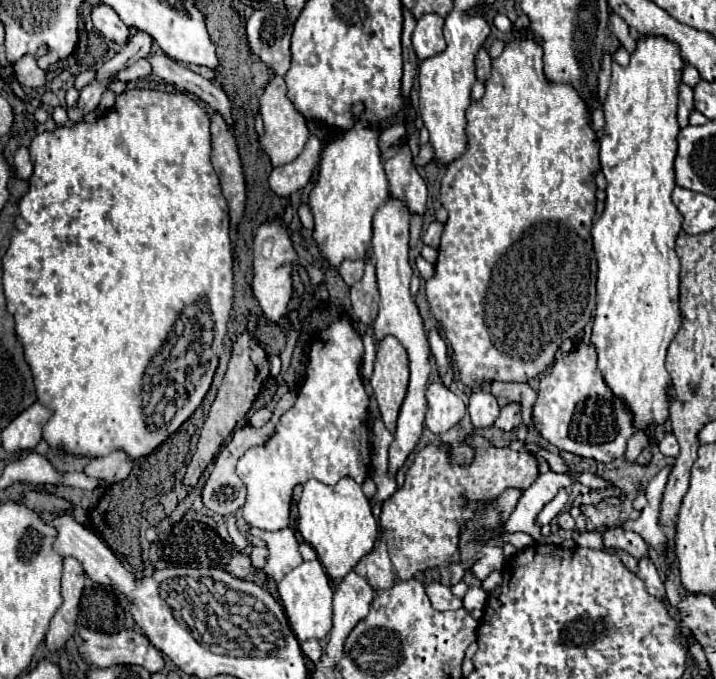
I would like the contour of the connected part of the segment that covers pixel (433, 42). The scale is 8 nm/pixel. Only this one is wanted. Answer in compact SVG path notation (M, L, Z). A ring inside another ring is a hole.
M428 13L418 19L418 25L412 35L412 47L420 61L436 53L442 53L446 49L442 29L444 29L444 19L436 13Z

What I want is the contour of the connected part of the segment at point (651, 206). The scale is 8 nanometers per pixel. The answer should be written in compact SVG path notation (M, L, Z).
M640 37L638 47L630 57L630 65L628 67L620 67L620 65L612 67L612 81L610 81L608 97L606 97L606 103L604 103L606 129L604 129L604 137L600 139L600 165L602 165L602 173L604 173L604 177L608 181L608 187L606 187L604 213L592 225L594 253L596 253L596 261L598 261L598 283L596 283L596 311L590 341L596 347L598 369L602 371L608 389L628 405L628 411L632 413L632 419L636 421L636 429L640 429L640 431L654 431L658 425L662 425L668 419L668 409L670 409L670 403L672 403L672 397L668 395L668 389L672 387L672 381L670 381L668 371L664 369L664 359L666 359L666 349L668 349L670 341L674 339L676 331L680 329L680 321L682 321L680 307L678 307L680 259L678 259L678 255L674 251L676 237L678 237L678 233L682 229L682 215L680 215L680 211L676 209L676 205L670 199L672 189L676 187L676 181L674 181L674 157L676 157L676 147L678 147L676 137L680 133L680 127L678 127L678 121L676 121L676 107L678 107L678 85L680 85L682 65L684 65L684 59L680 57L680 51L678 51L678 47L674 43L670 43L664 37Z

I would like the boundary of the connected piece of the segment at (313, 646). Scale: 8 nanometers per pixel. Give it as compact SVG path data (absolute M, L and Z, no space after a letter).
M308 640L300 644L304 654L313 662L320 659L322 648L317 640Z

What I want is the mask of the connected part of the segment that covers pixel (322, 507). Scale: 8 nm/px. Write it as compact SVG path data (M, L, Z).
M344 477L336 485L324 485L312 479L304 483L304 491L298 501L298 531L318 553L318 561L324 565L326 573L336 579L350 573L354 565L372 551L378 523L372 517L368 497L352 477Z

